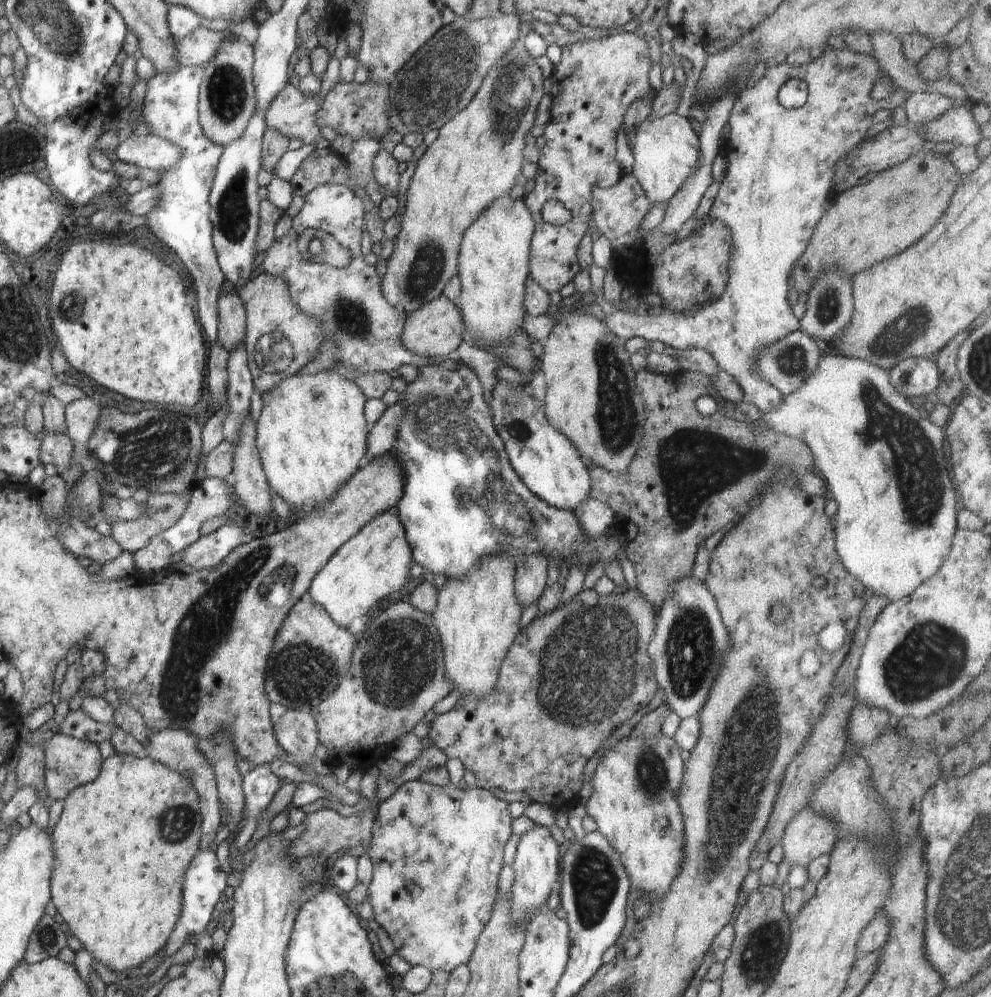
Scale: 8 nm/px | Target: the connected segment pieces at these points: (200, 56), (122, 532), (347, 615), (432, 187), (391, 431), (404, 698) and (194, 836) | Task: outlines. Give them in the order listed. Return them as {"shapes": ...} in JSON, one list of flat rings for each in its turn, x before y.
{"shapes":[[[199,26,192,34,182,40,176,40,176,57,180,65,203,67,214,60,216,52,220,52,220,44,230,38,231,32,210,30]],[[162,493,152,496,145,513,134,521,112,522,111,537,124,551,144,548,156,534,176,524,186,510,190,495]],[[392,508,374,516,358,534,342,544,314,578,308,593,313,602,328,612,334,624,348,627,352,619,368,616,382,599,401,590,410,580,412,562,406,530,398,518,398,510]],[[523,37,518,39,508,55,498,60,498,64,494,64,484,76,472,102,439,129,438,138,418,160,406,195,408,198,402,218,402,230,395,240,394,252,387,259,388,270,381,282,384,299,400,317,408,318,426,302,442,296,445,286,458,272,458,256,464,232,478,216,482,216,482,212,486,212,486,208,494,204,494,200,508,196,516,185,524,168,522,151,525,148,525,138,534,126,537,108,545,94,543,81,540,68,524,46]],[[402,398,394,406,388,406,382,418,374,424,374,428,368,432,367,456,378,458,395,449,398,438,398,426,404,416,404,406,401,406]],[[394,601,392,606,371,617,366,630,357,639,346,676,340,680,332,696,310,711,318,740,326,747,327,764,332,768,346,768,350,773,361,771,364,774,384,757,390,757,394,741,410,733,435,704,453,692,452,680,444,676,444,668,441,637,432,616,419,612,409,601]],[[114,752,112,756,108,756,98,779,94,780,94,783,82,784,82,787,74,788,73,793,65,799,64,811,52,832,54,848,54,900,52,902,58,908,58,919,64,918,66,920,70,933,82,943,87,952,90,952,93,960,98,960,100,964,104,964,106,968,116,973,128,970,128,968,136,968,148,958,163,951,178,924,178,920,180,920,180,914,182,914,184,872,199,848,201,820,200,798,198,798,198,792,192,786,190,778,184,777,152,758,142,759,134,756,133,753,118,754,118,752]]]}

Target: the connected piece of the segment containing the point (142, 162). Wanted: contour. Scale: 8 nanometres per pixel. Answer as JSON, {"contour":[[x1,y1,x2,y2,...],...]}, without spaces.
{"contour":[[132,134,120,142,115,153,125,164,158,171,170,168,178,164,178,160,182,160,182,148,156,134,146,136]]}

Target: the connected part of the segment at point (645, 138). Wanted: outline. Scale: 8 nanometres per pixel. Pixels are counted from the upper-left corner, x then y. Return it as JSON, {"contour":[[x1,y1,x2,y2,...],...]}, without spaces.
{"contour":[[670,113,662,118,646,118,630,136,634,166,632,176,640,184,652,206,668,204,680,192,686,180,694,176,700,158,700,140,692,129,691,120]]}

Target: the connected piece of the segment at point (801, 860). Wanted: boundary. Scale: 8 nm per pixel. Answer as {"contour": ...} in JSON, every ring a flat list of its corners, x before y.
{"contour":[[804,808,800,814,794,816,794,820,786,826,782,841,780,844,784,850,784,861,790,866,802,866,807,868,808,864,818,856,825,853,831,853,838,840,838,828,834,826,832,820,810,812,810,808]]}

